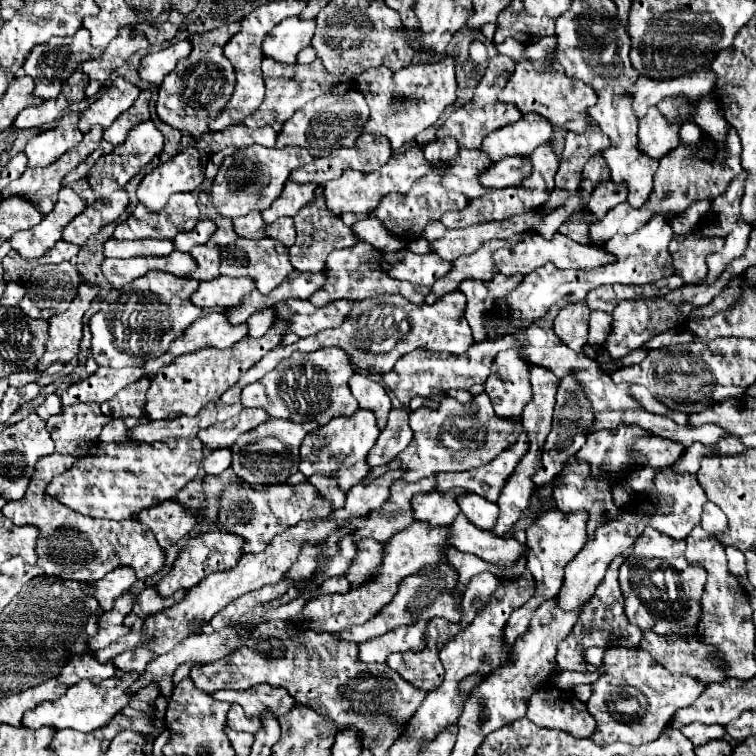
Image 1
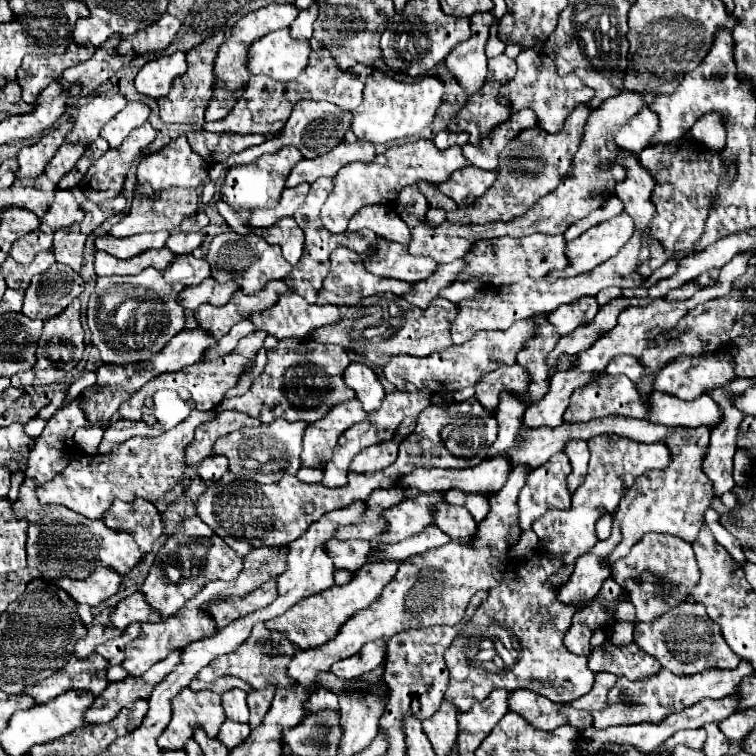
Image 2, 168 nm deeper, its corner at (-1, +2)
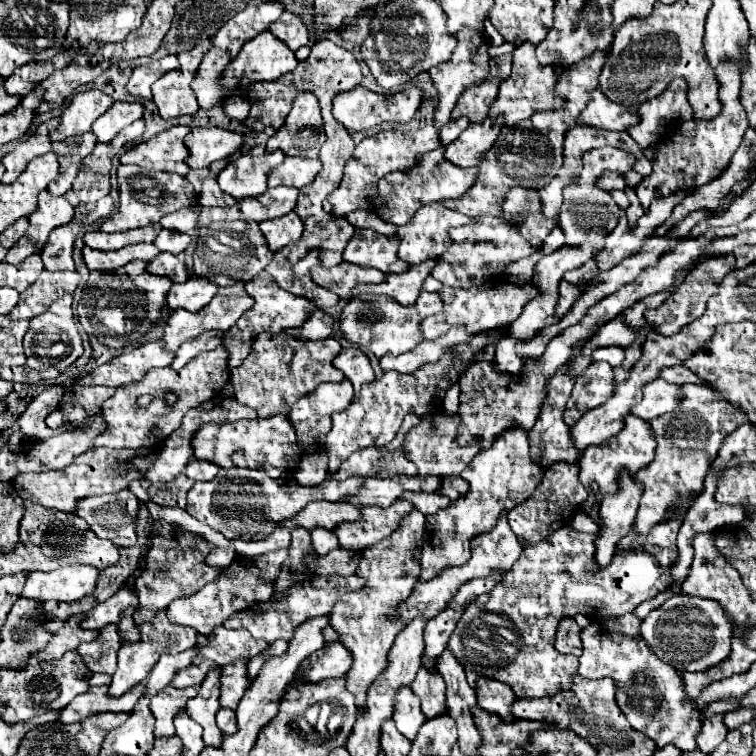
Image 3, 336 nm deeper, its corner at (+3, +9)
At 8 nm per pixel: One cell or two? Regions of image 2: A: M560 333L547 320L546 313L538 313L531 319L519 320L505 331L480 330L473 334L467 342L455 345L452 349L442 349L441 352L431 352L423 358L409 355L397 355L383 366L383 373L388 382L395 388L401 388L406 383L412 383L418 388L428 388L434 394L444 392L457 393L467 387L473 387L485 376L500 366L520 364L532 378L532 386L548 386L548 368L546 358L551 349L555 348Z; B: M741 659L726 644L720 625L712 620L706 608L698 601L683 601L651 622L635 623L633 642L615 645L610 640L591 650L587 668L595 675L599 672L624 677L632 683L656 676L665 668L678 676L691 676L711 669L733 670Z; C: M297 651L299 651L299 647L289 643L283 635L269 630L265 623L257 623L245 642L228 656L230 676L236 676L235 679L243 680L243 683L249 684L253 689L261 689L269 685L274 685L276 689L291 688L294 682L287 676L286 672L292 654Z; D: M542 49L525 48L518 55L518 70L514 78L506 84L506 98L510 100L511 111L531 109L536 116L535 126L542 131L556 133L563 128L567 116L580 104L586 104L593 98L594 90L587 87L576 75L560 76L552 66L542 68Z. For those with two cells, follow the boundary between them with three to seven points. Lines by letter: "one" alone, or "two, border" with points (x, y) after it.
A: two, border (530, 319), (534, 323), (534, 330), (517, 352), (517, 363)
B: two, border (633, 642), (635, 641), (649, 653), (662, 667)
C: one
D: one

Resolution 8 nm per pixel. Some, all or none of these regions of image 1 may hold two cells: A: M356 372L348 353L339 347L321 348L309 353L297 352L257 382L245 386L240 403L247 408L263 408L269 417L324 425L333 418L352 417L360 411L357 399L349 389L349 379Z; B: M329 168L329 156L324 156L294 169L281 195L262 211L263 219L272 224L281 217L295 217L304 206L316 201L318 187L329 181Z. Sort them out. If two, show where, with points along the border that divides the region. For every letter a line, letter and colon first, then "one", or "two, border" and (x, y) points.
A: one
B: two, border (289, 179), (298, 182), (313, 181), (318, 186)

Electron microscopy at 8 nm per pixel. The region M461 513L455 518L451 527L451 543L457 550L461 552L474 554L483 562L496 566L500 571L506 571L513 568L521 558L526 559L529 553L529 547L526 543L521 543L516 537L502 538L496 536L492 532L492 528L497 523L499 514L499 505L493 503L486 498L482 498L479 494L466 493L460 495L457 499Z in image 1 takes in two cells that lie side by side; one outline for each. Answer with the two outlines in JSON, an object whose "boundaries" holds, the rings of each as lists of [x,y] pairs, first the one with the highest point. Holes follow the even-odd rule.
{"boundaries":[[[[474,493],[460,495],[457,502],[461,513],[465,514],[469,522],[472,522],[478,529],[492,531],[492,528],[495,527],[499,514],[499,505],[497,503]]],[[[459,513],[450,527],[452,546],[455,546],[461,552],[469,552],[469,554],[478,556],[483,562],[496,566],[500,571],[505,572],[513,568],[521,558],[526,559],[528,557],[529,547],[526,543],[521,543],[520,539],[516,539],[515,536],[512,538],[502,538],[496,536],[492,531],[478,529],[472,522],[469,522],[465,514]]]]}

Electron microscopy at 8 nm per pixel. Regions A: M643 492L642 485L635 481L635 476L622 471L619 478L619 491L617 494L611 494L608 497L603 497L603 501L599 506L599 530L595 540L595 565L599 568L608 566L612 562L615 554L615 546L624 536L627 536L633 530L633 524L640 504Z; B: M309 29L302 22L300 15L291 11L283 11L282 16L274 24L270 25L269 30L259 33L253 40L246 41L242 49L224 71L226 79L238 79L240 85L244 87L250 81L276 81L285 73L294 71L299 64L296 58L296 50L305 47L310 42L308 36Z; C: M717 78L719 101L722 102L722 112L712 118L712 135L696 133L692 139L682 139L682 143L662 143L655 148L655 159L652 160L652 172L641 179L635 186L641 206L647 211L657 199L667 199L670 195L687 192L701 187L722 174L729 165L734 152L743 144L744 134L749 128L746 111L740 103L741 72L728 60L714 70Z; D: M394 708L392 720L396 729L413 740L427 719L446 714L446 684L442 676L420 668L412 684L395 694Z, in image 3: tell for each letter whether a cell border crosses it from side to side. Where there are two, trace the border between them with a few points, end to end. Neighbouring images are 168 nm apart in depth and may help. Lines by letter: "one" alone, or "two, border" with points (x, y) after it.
A: one
B: two, border (269, 30), (282, 41), (295, 51)
C: one
D: two, border (409, 686), (420, 701), (421, 713), (426, 719)

